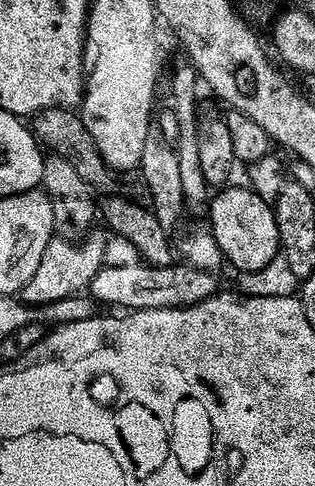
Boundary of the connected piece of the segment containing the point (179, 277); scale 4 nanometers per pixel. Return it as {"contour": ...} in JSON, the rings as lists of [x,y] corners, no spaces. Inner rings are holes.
{"contour":[[[148,264],[141,266],[106,265],[89,285],[88,293],[94,302],[105,306],[118,306],[118,311],[135,310],[178,310],[184,306],[194,306],[215,297],[219,292],[216,273],[200,270],[188,264],[174,264],[157,267]]]}

